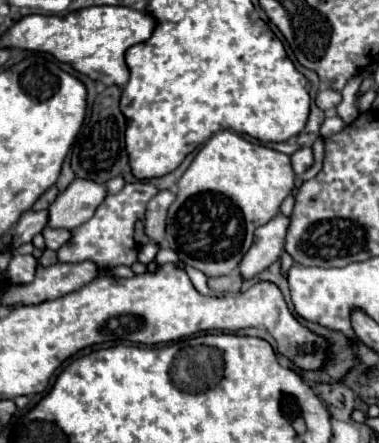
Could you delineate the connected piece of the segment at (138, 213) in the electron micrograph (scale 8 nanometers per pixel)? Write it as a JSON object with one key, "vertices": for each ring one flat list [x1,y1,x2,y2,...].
{"vertices":[[133,182,125,184,121,192,109,194,105,202,97,208,95,216,85,224,71,230,71,242,63,244,57,250,59,262,95,262,101,268,113,268,119,264,131,266,137,262,137,246,133,240,133,226,137,220,145,218,147,202,157,194,157,188,151,182]]}

